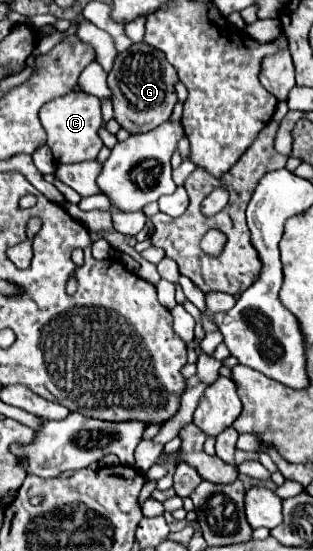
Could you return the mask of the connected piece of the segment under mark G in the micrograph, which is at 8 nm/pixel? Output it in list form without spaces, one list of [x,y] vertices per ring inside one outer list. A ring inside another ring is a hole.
[[[146,42],[132,44],[128,50],[118,54],[108,74],[108,86],[114,92],[112,104],[114,104],[116,122],[130,134],[150,132],[156,126],[168,122],[174,104],[178,102],[174,90],[176,82],[178,82],[176,70],[160,50],[148,46]]]

